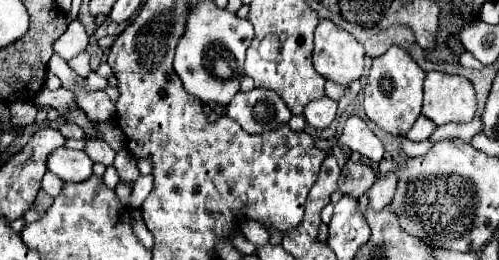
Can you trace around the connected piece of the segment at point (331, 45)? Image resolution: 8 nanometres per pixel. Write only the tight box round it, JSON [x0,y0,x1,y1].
[314,20,364,86]

